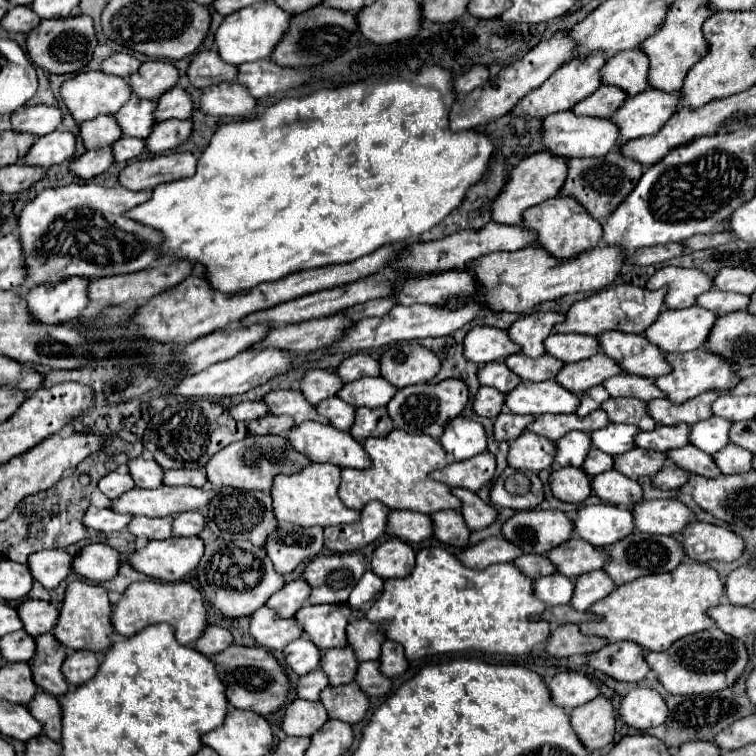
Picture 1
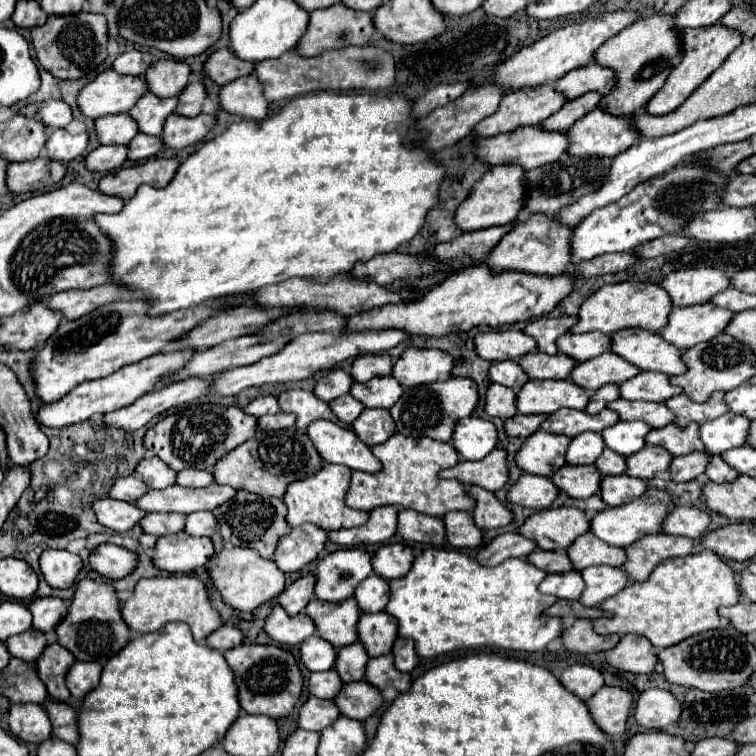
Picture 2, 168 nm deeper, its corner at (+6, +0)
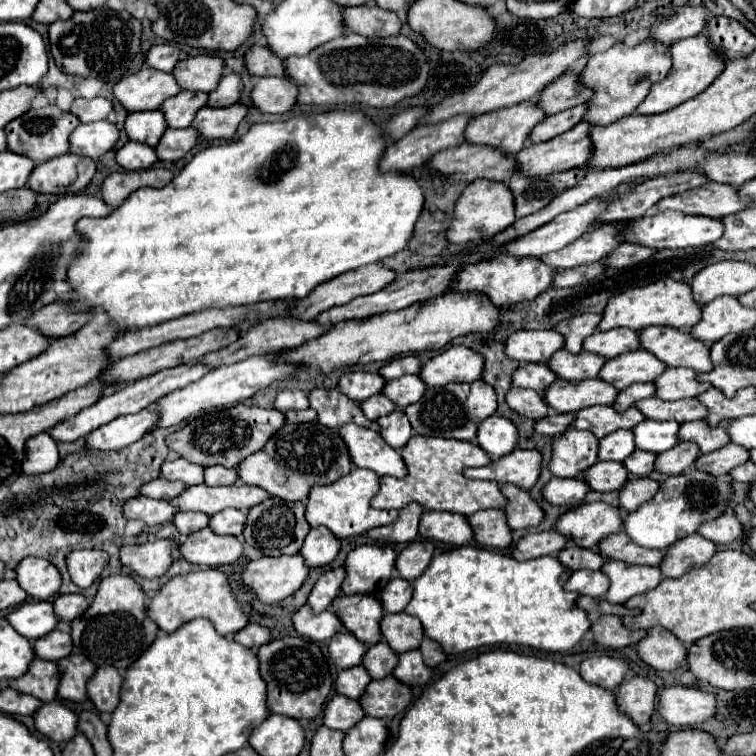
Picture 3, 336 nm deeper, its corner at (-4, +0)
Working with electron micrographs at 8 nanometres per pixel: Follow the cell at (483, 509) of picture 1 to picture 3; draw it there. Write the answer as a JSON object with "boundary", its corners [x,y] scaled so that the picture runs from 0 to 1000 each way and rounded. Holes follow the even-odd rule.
{"boundary":[[[664,642],[664,652],[672,657],[672,671],[667,676],[677,700],[696,700],[717,692],[720,673],[701,657],[698,649],[683,642]]]}

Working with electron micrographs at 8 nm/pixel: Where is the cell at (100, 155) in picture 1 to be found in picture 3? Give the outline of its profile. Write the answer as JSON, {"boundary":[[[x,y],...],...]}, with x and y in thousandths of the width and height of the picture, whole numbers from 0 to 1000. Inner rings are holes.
{"boundary":[[[169,187],[161,197],[153,200],[153,213],[167,226],[183,226],[183,224],[198,224],[201,218],[206,218],[209,208],[204,194],[183,187]]]}

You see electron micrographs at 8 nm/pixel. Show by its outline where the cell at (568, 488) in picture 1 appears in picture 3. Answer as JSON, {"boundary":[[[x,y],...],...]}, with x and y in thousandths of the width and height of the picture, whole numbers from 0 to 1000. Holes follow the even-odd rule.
{"boundary":[[[791,610],[783,618],[778,618],[767,631],[783,644],[783,649],[802,652],[817,649],[831,636],[831,620],[825,618],[825,612]]]}

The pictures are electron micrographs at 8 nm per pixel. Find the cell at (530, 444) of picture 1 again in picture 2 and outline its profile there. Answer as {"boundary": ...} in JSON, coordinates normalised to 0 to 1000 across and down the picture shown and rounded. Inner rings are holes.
{"boundary":[[[709,570],[690,586],[680,610],[696,626],[730,631],[733,623],[738,623],[749,612],[746,599],[751,586],[754,581],[746,575]]]}

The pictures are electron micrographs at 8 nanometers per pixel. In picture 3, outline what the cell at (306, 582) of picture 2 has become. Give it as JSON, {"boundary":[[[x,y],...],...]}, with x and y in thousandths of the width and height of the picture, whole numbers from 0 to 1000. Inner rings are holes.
{"boundary":[[[447,750],[439,755],[431,755],[415,774],[410,790],[407,790],[407,800],[415,806],[415,811],[426,811],[437,803],[437,798],[447,790],[450,784],[450,774],[458,763],[458,753]]]}

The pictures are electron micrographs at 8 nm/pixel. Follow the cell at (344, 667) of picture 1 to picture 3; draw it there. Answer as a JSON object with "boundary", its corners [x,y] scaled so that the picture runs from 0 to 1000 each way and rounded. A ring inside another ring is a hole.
{"boundary":[[[503,848],[492,856],[487,856],[479,880],[487,885],[487,890],[492,893],[492,898],[508,898],[511,893],[516,893],[521,888],[526,877],[526,866],[516,858],[516,853],[511,848]]]}

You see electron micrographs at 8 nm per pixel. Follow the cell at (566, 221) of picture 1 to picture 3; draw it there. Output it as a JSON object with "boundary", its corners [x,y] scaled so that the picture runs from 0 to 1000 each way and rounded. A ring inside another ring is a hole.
{"boundary":[[[659,337],[656,343],[640,343],[632,348],[619,348],[611,361],[603,361],[601,374],[593,380],[593,385],[632,385],[646,390],[646,396],[656,406],[675,406],[690,398],[704,398],[709,390],[722,385],[730,374],[733,358],[728,358],[725,351],[720,351],[709,340],[675,340],[675,337]]]}

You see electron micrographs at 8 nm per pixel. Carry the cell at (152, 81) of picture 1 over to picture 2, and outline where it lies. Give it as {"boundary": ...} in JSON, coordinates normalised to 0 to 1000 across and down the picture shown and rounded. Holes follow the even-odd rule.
{"boundary":[[[212,78],[190,97],[198,123],[206,128],[233,128],[249,110],[251,89],[243,81]]]}

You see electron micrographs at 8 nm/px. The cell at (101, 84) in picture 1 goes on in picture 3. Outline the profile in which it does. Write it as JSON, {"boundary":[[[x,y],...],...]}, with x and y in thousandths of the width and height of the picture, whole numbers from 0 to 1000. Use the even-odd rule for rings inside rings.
{"boundary":[[[188,89],[183,97],[175,97],[159,104],[151,112],[153,131],[175,149],[193,144],[212,144],[214,134],[230,128],[241,120],[228,97],[217,97],[201,89]]]}

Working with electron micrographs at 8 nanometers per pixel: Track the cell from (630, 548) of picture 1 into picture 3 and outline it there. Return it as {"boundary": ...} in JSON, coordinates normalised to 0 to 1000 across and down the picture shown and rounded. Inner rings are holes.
{"boundary":[[[921,705],[894,716],[894,721],[878,729],[881,737],[873,745],[873,755],[878,763],[899,763],[913,753],[926,753],[929,747],[934,747],[944,737],[944,731],[947,731],[947,718]]]}

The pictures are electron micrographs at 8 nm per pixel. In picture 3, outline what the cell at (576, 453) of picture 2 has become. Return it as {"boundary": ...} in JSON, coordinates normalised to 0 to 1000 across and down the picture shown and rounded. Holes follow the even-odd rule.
{"boundary":[[[820,567],[820,570],[812,570],[810,575],[802,575],[799,581],[794,581],[791,607],[794,610],[825,610],[839,597],[841,597],[841,586],[839,586],[836,570]]]}

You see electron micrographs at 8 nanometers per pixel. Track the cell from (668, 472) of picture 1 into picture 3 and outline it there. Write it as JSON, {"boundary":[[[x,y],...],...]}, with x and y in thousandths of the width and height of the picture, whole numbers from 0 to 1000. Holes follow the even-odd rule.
{"boundary":[[[966,586],[944,599],[926,602],[921,610],[921,618],[942,628],[958,628],[958,626],[966,626],[974,615],[981,615],[987,610],[989,610],[989,594],[981,594],[981,589]]]}

